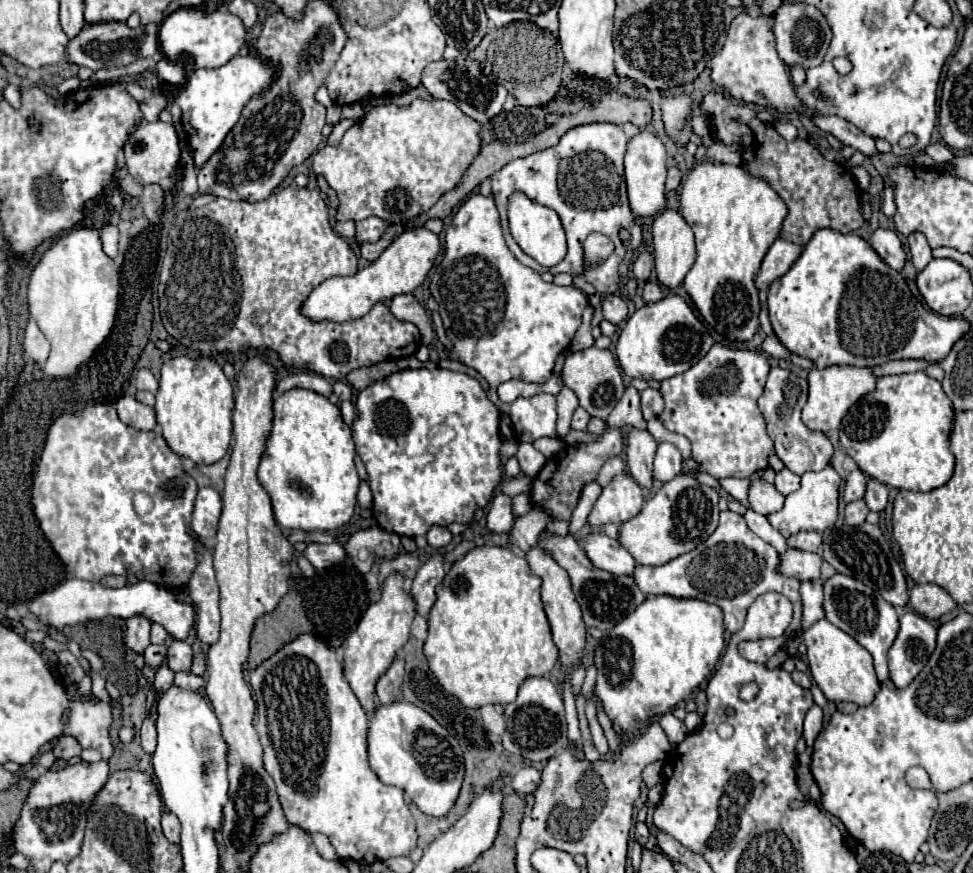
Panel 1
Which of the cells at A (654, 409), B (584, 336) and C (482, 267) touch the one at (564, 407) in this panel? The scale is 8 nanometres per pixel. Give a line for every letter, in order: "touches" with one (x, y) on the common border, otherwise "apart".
A: apart
B: apart
C: touches (556, 416)

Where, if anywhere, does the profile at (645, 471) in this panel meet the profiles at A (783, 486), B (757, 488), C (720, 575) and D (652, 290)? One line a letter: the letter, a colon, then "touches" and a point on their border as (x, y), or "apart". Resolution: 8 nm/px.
A: apart
B: apart
C: apart
D: apart

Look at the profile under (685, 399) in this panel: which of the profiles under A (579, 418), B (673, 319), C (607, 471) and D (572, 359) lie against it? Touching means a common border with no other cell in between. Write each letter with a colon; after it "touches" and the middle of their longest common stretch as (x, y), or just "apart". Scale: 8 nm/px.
A: apart
B: touches (690, 367)
C: apart
D: apart

